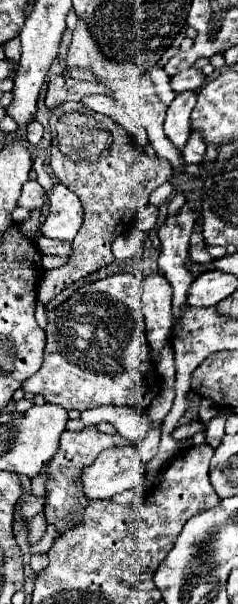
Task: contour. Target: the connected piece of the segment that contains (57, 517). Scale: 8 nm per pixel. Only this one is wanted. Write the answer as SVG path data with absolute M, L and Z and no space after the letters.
M86 427L84 431L64 431L60 437L60 447L56 451L56 455L52 457L50 465L48 465L48 483L46 483L46 521L54 523L58 527L58 533L62 533L64 529L70 529L74 525L80 523L82 519L82 511L88 505L88 499L82 493L82 485L80 485L80 469L90 465L96 455L104 449L110 447L120 447L120 445L130 445L130 439L124 439L122 435L114 433L114 435L104 435L100 431L96 431L94 427Z

